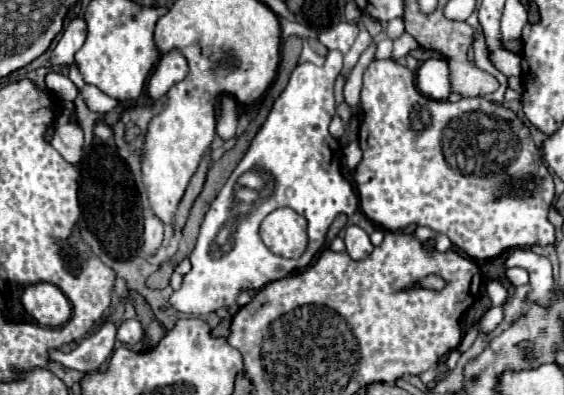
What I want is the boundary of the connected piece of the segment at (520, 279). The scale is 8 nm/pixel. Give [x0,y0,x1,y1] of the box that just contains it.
[507,268,529,286]

